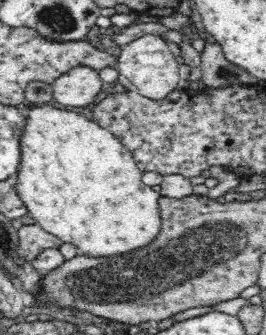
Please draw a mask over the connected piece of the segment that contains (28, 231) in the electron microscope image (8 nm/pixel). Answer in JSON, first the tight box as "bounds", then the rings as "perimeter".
{"bounds":[18,225,64,262],"perimeter":[[[23,225],[18,230],[19,253],[23,259],[31,262],[38,254],[47,249],[60,249],[64,244],[63,240],[47,232],[41,225]]]}

